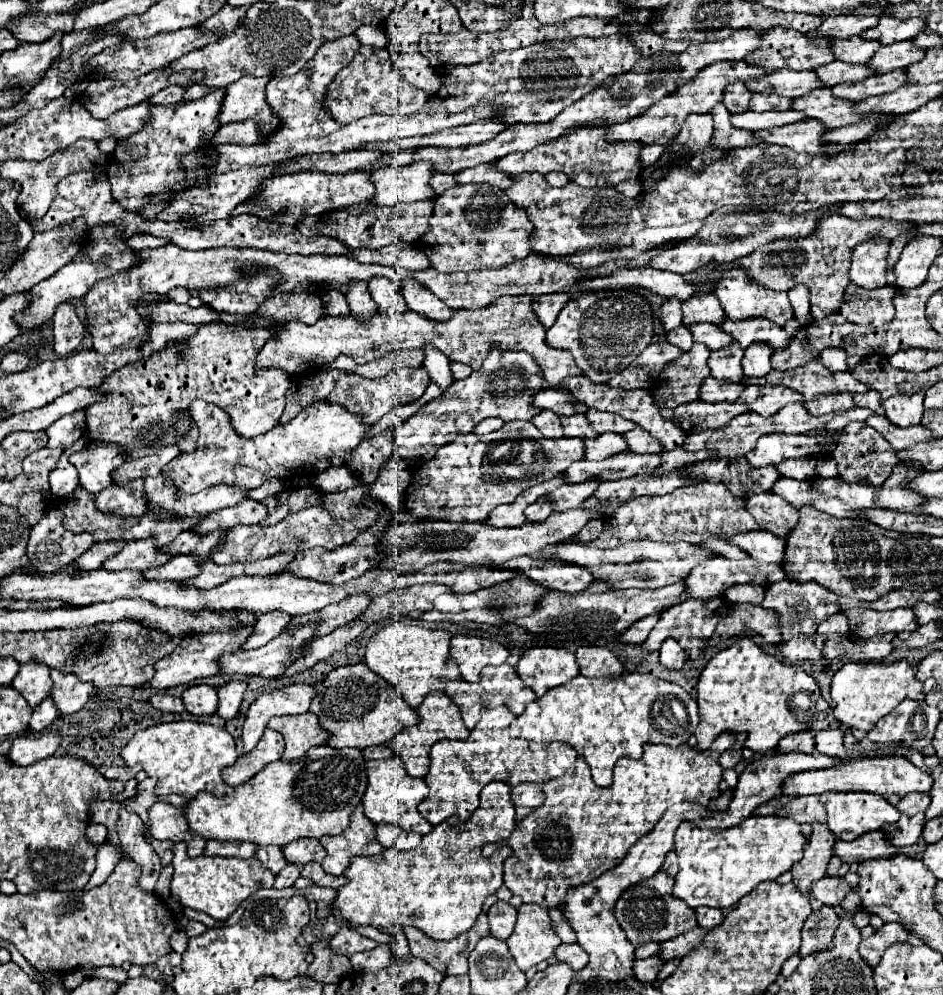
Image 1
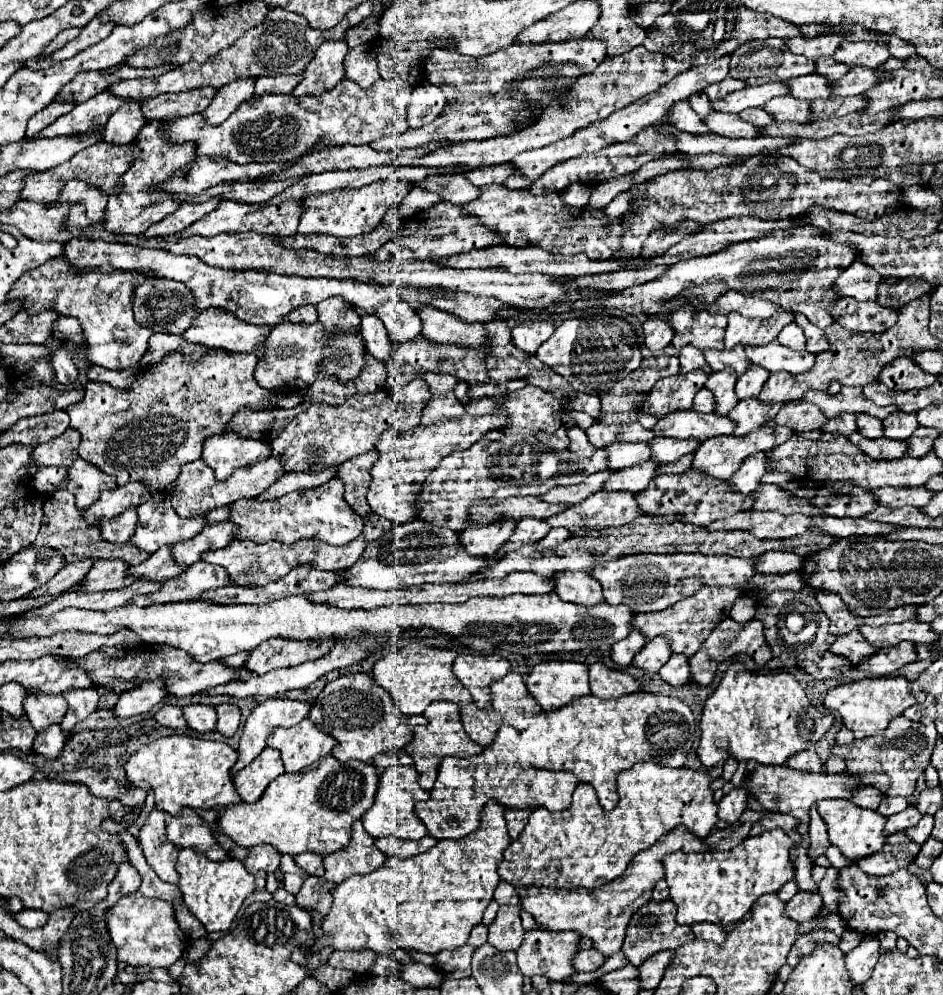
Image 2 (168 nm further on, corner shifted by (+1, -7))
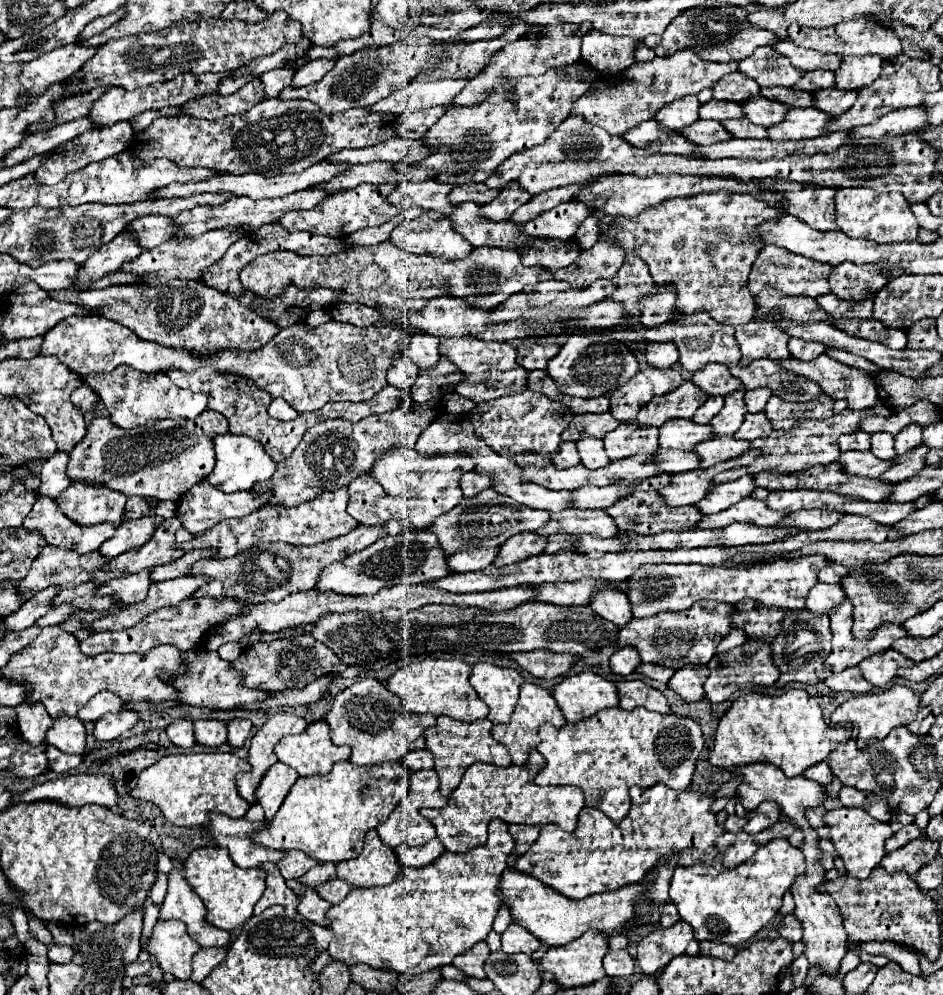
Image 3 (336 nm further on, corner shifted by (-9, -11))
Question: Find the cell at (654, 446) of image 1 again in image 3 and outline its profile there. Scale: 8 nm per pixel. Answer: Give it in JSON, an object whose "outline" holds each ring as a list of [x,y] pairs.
{"outline":[[[717,436],[711,440],[705,440],[703,444],[697,444],[697,454],[701,458],[701,468],[709,468],[717,462],[731,460],[735,456],[741,456],[749,450],[749,442],[737,440],[733,436]]]}

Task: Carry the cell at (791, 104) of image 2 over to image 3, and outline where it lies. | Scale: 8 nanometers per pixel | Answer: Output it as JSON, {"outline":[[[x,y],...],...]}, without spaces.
{"outline":[[[759,94],[751,96],[751,100],[743,102],[743,116],[747,120],[751,120],[753,124],[761,124],[765,128],[769,128],[773,124],[779,124],[785,118],[787,110],[789,110],[787,104],[767,100],[767,98],[759,96]]]}

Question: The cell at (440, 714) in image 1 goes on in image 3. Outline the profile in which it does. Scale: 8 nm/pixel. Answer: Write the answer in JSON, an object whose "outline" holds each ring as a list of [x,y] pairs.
{"outline":[[[439,716],[437,724],[427,728],[425,740],[427,740],[427,748],[431,750],[431,754],[435,758],[435,770],[439,774],[439,782],[441,782],[439,790],[443,796],[449,796],[459,786],[463,772],[475,762],[487,762],[493,766],[511,766],[511,756],[503,744],[493,740],[491,726],[493,724],[487,718],[465,724],[465,722],[447,718],[447,716]]]}

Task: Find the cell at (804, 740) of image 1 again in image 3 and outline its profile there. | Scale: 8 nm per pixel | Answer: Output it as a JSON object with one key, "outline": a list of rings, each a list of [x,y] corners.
{"outline":[[[823,762],[823,764],[815,764],[815,766],[807,768],[807,772],[805,772],[803,776],[805,776],[805,778],[809,778],[809,780],[815,780],[815,782],[817,782],[817,784],[821,784],[821,786],[831,784],[831,780],[833,780],[833,774],[831,774],[831,770],[829,770],[827,762]]]}

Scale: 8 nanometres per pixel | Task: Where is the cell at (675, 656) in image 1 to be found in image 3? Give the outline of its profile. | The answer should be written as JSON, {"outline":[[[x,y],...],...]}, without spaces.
{"outline":[[[685,666],[673,674],[669,680],[669,688],[675,690],[683,700],[687,702],[697,702],[703,700],[703,684],[709,676],[707,666]]]}

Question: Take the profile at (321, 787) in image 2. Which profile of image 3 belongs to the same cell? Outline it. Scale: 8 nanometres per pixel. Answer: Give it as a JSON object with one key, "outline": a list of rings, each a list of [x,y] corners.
{"outline":[[[337,762],[333,770],[323,776],[299,778],[291,788],[291,792],[287,794],[277,816],[269,822],[265,830],[255,832],[253,840],[273,850],[301,850],[311,858],[315,858],[317,862],[337,864],[343,860],[351,860],[361,854],[365,834],[387,820],[387,816],[407,794],[407,790],[409,790],[409,768],[403,762],[387,762],[375,766],[355,766],[353,762]]]}

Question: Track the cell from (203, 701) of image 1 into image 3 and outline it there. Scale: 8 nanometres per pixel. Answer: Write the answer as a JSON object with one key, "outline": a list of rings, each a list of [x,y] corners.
{"outline":[[[197,720],[195,722],[197,744],[207,748],[219,748],[227,742],[227,726],[219,720]]]}

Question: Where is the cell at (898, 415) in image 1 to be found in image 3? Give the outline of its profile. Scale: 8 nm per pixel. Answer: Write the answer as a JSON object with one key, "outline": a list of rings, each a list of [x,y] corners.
{"outline":[[[909,424],[907,428],[903,428],[895,436],[897,454],[905,454],[905,452],[911,452],[913,448],[917,448],[921,444],[921,432],[923,432],[923,428],[917,424]]]}

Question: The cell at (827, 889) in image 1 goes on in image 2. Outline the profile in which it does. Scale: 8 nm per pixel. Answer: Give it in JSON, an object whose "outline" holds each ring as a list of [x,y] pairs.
{"outline":[[[797,892],[789,902],[787,902],[787,916],[791,916],[797,922],[811,920],[817,916],[823,908],[823,898],[817,892]]]}

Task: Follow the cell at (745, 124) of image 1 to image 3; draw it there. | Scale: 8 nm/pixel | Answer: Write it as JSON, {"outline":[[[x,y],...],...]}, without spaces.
{"outline":[[[697,120],[689,128],[681,128],[679,134],[697,146],[715,144],[731,138],[731,134],[721,126],[721,122],[715,122],[715,120]]]}

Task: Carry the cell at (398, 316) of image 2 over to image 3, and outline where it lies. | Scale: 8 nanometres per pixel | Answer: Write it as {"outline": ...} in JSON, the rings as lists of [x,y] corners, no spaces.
{"outline":[[[413,334],[411,344],[409,344],[409,356],[421,370],[435,368],[435,364],[441,358],[439,338],[429,336],[429,334]]]}

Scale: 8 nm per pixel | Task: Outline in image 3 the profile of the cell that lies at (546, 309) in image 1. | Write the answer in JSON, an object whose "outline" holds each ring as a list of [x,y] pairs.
{"outline":[[[525,344],[517,350],[517,362],[521,368],[525,368],[527,372],[531,370],[547,370],[547,362],[559,354],[559,346],[557,344]]]}

